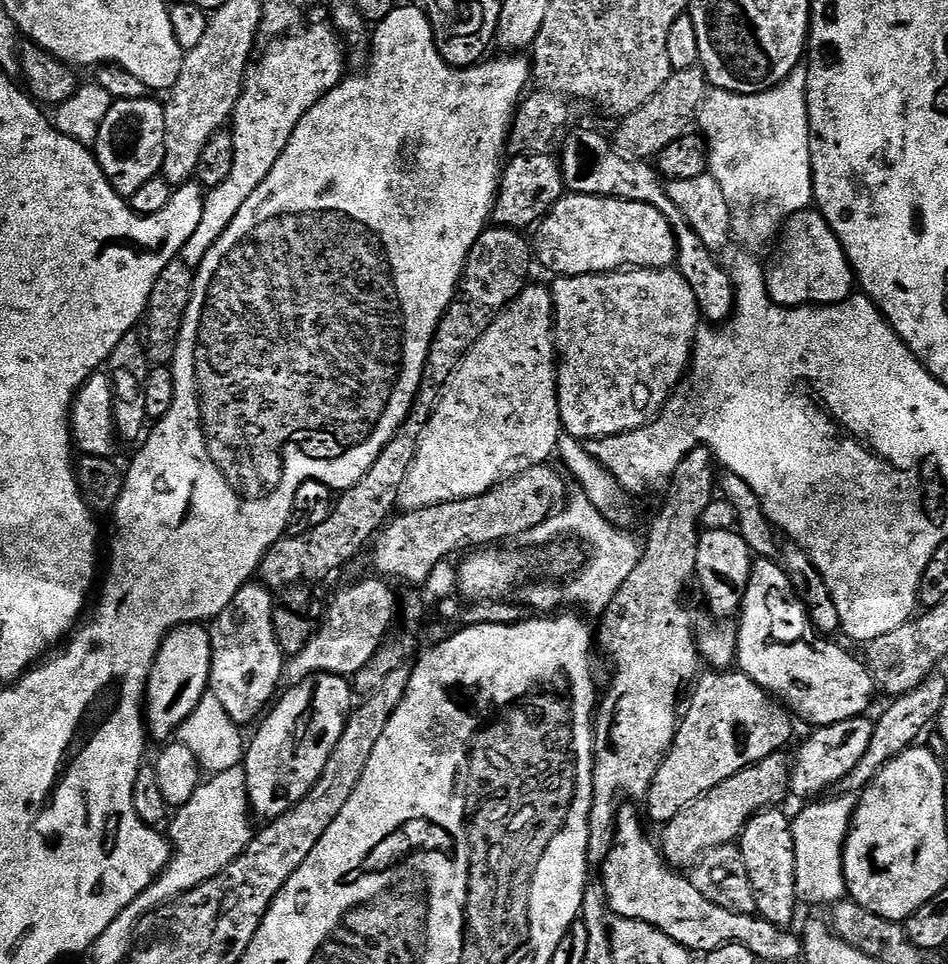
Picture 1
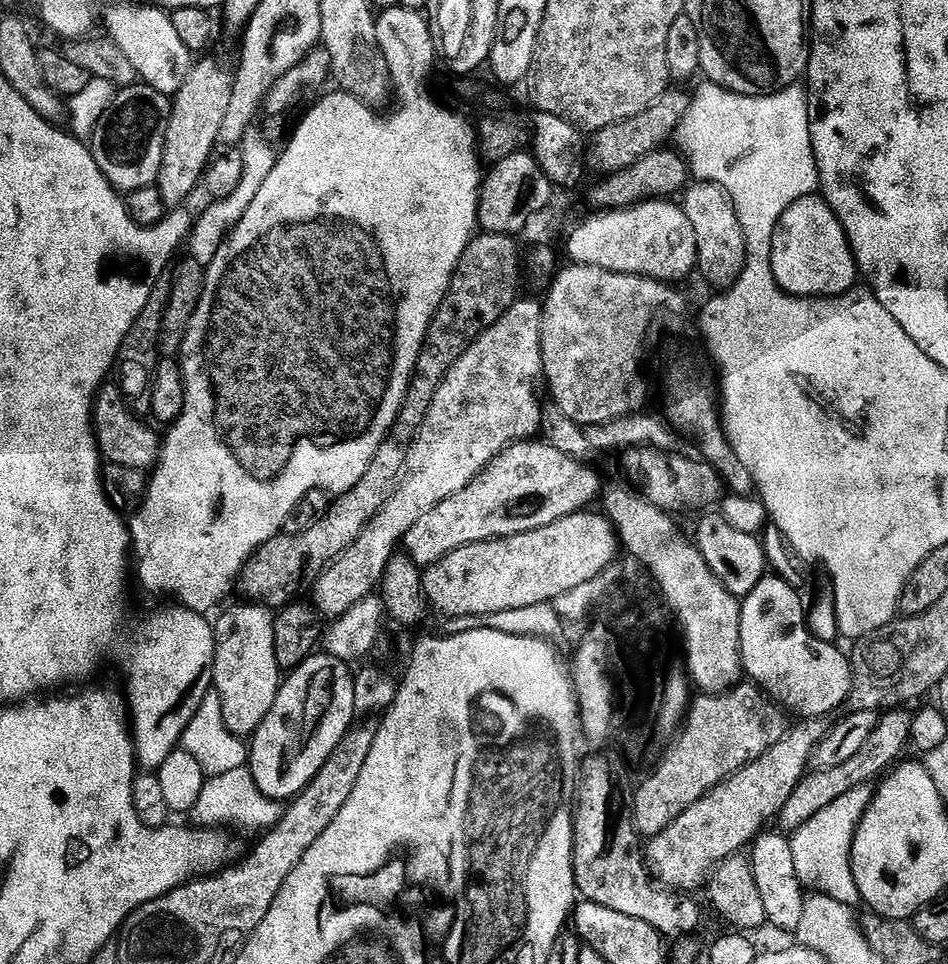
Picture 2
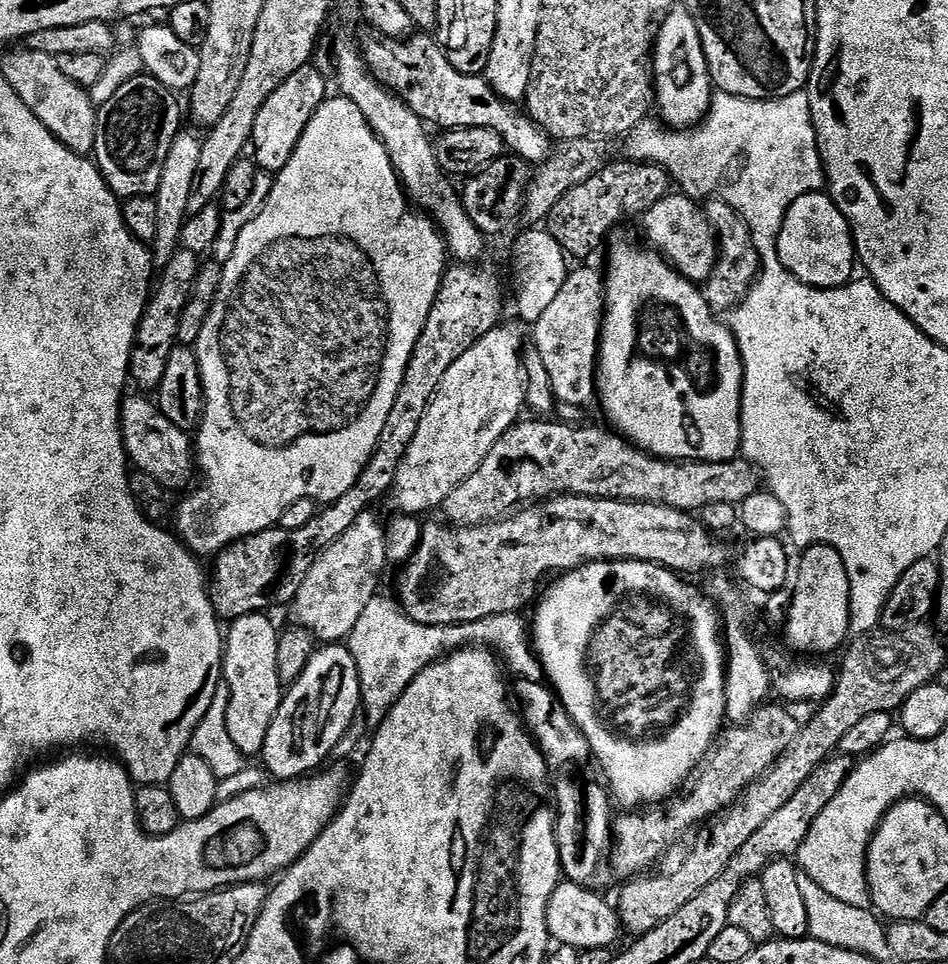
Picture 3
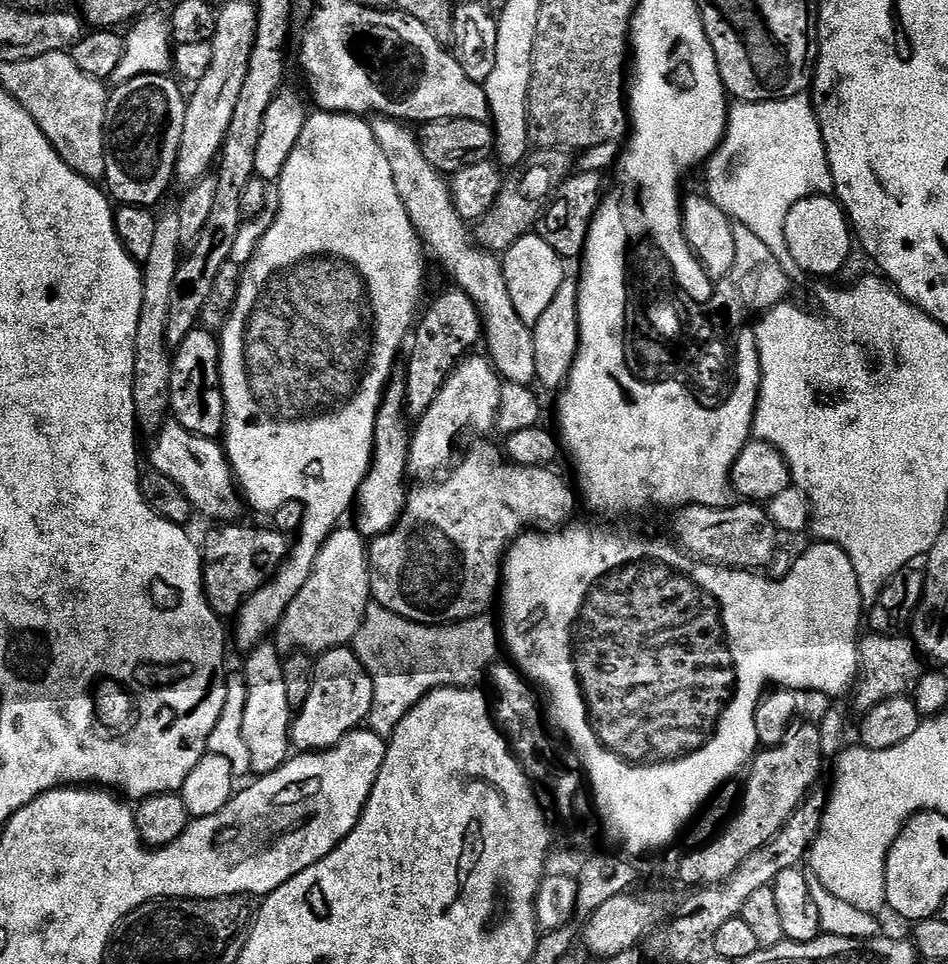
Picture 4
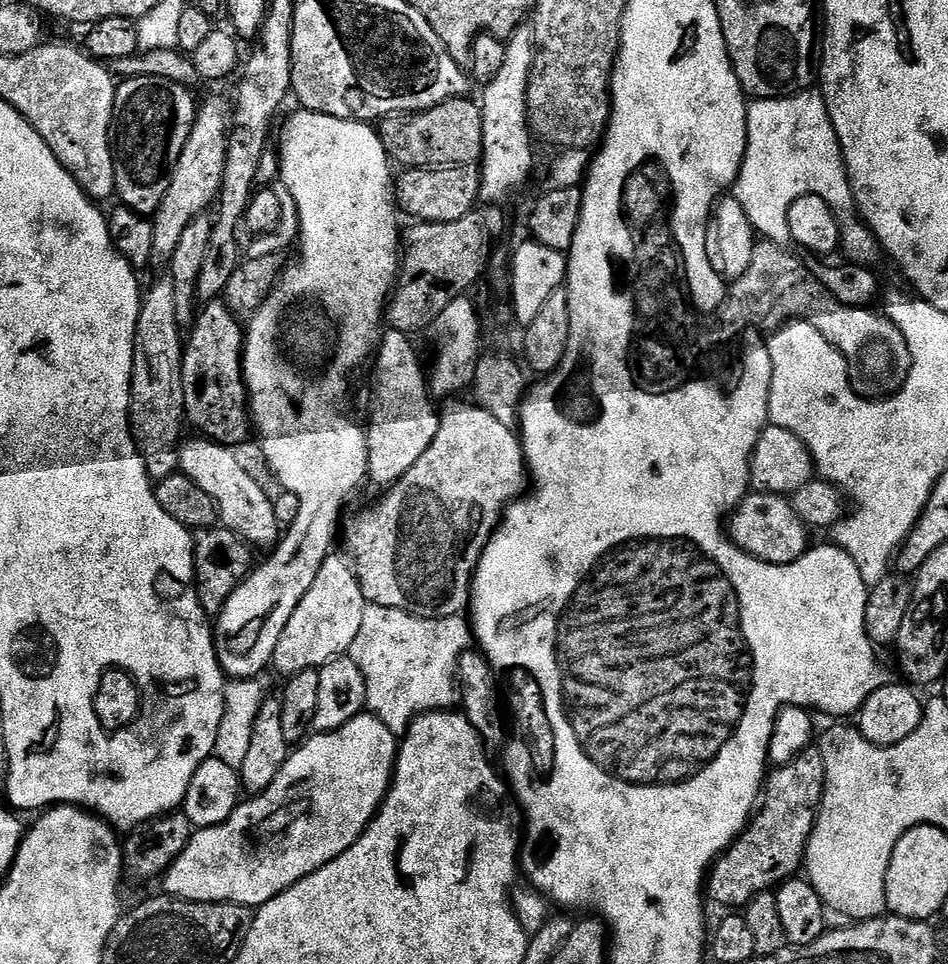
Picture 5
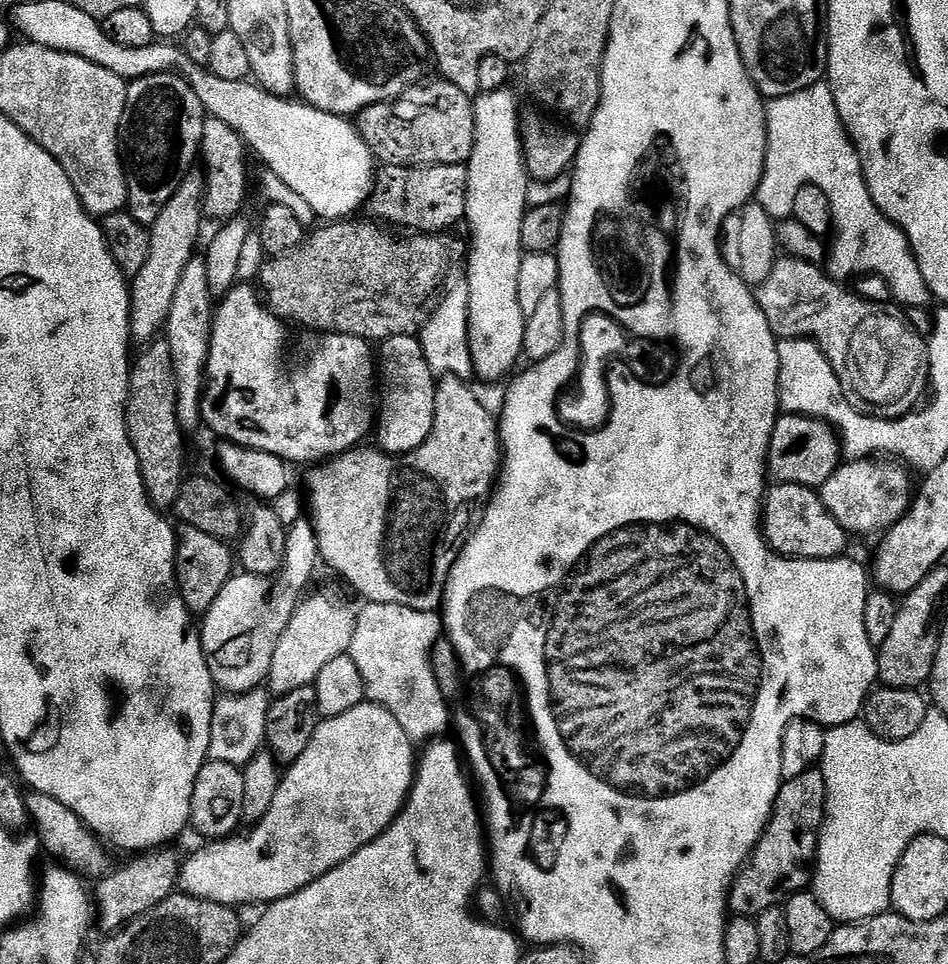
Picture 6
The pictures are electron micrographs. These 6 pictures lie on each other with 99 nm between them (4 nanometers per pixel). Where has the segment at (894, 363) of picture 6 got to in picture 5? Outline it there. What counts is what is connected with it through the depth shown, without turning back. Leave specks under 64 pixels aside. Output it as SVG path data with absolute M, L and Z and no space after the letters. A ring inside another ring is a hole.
M757 241L749 269L729 285L723 303L714 314L713 328L703 333L702 339L715 344L733 343L748 327L768 334L794 320L806 321L846 357L854 391L861 398L875 395L878 382L888 379L892 372L892 356L887 343L899 341L900 332L891 320L874 313L873 309L842 305L808 272L803 259L784 250L772 241Z

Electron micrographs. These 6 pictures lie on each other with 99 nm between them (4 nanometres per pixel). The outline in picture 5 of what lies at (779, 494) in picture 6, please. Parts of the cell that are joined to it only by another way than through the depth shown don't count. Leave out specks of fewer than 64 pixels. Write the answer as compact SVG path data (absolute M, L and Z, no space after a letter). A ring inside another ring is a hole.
M756 490L745 496L743 502L736 507L736 511L730 517L730 535L739 548L743 548L754 558L767 564L790 564L802 558L810 548L809 529L798 518L798 514L792 508L791 499L786 496L776 496L773 492Z

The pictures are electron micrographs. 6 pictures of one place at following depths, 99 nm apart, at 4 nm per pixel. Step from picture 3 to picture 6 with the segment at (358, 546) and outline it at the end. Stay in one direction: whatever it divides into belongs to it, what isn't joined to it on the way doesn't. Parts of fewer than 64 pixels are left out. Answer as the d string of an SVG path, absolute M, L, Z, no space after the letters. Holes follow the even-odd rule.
M316 592L310 596L296 605L296 612L286 630L282 630L282 638L278 638L278 646L274 646L274 658L270 658L266 681L266 687L273 697L290 694L290 690L302 690L302 686L315 685L318 674L322 674L322 666L345 655L354 638L354 608L332 592Z

